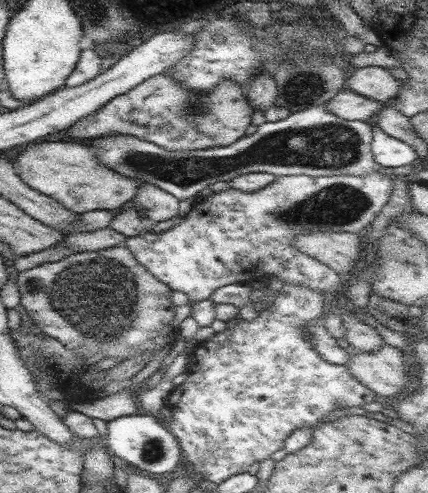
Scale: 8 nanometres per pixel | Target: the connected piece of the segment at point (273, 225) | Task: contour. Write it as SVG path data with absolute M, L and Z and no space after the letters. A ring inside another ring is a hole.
M376 171L371 175L331 175L311 177L307 174L278 176L275 181L256 193L246 193L230 188L213 192L197 200L192 209L184 215L183 221L164 232L154 232L151 228L139 235L127 237L125 246L134 253L136 261L148 268L160 281L174 291L182 291L189 301L209 298L216 289L231 283L251 283L253 280L267 280L278 277L288 284L308 286L327 296L334 293L340 283L339 273L330 266L320 263L308 254L294 247L294 236L310 230L332 230L352 232L361 235L370 225L382 207L388 203L394 191L395 177Z

